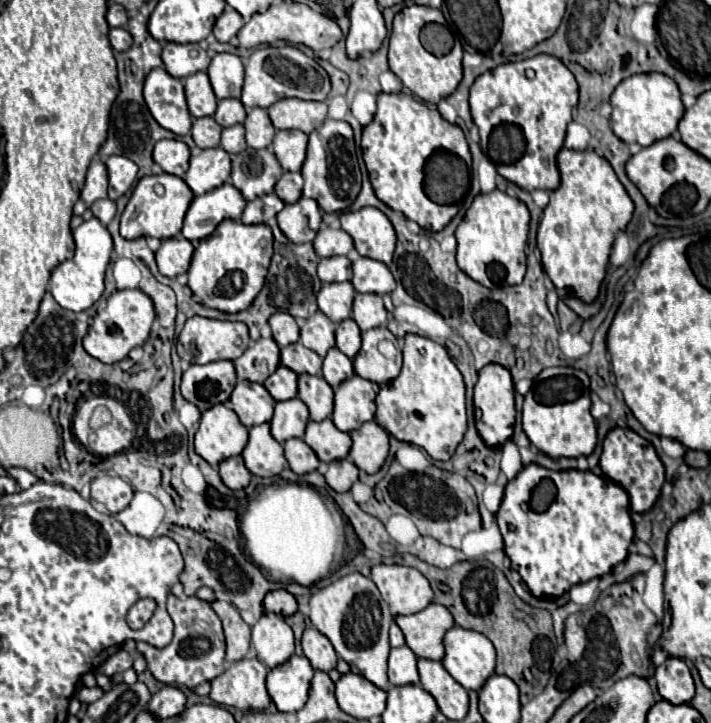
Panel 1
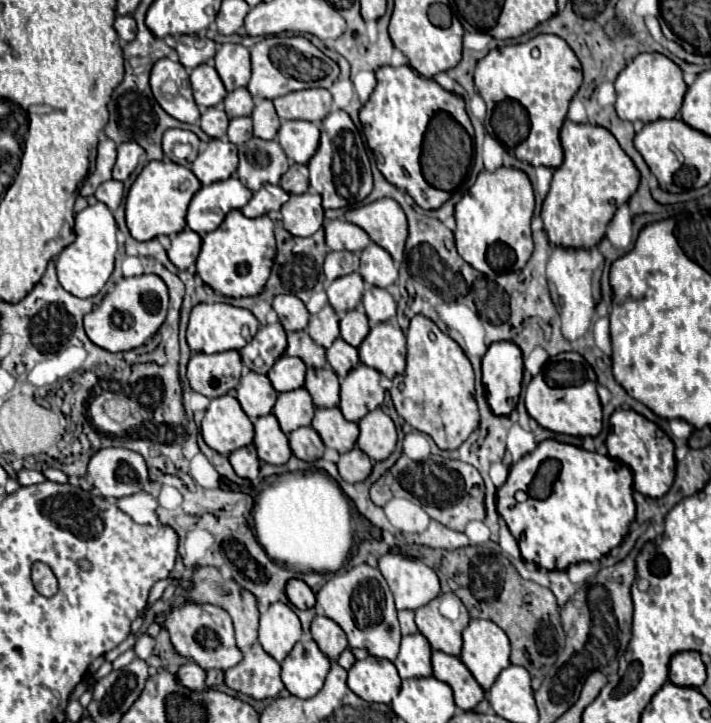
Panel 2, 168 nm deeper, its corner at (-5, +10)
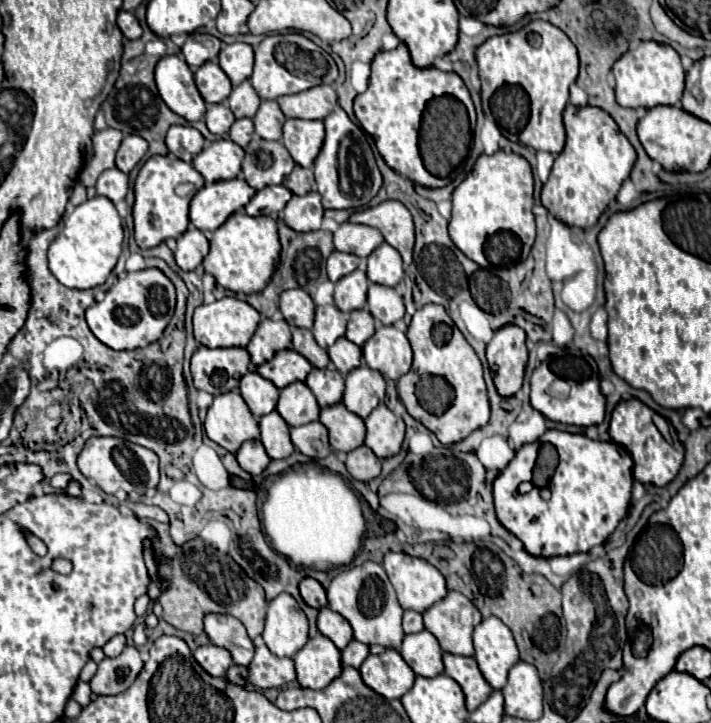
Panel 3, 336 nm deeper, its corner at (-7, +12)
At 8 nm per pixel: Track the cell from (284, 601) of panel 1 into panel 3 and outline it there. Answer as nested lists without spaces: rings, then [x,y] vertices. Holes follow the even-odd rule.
[[[304,578],[300,582],[300,594],[302,594],[302,600],[312,608],[324,608],[326,606],[326,592],[324,592],[322,584],[316,582],[314,578]]]

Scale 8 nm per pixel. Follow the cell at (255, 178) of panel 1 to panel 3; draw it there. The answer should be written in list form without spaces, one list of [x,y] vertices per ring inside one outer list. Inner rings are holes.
[[[254,136],[244,150],[246,156],[242,162],[242,174],[244,180],[256,190],[280,184],[294,168],[292,156],[280,142],[268,142]]]

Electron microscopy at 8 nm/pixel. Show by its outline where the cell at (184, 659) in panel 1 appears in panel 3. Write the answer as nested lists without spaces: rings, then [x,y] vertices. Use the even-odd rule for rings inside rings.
[[[208,614],[204,616],[204,632],[210,644],[216,644],[230,652],[232,662],[238,666],[248,666],[254,658],[254,644],[246,634],[240,620],[228,614]]]

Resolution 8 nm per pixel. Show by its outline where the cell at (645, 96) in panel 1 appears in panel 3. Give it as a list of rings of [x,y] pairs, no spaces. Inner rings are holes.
[[[640,42],[634,52],[626,52],[612,68],[616,78],[616,102],[624,108],[654,108],[676,106],[684,92],[684,70],[680,56],[668,44]]]

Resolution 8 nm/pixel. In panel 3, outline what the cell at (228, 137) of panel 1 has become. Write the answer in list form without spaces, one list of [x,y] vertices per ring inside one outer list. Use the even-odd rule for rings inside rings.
[[[240,118],[240,120],[236,120],[236,122],[232,124],[230,132],[228,132],[230,140],[236,142],[236,144],[240,144],[242,148],[252,140],[252,134],[254,134],[254,124],[252,124],[250,118]]]

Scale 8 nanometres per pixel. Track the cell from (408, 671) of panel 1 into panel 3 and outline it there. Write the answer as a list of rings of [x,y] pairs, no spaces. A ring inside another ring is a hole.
[[[428,630],[404,636],[400,646],[400,656],[412,668],[414,674],[424,678],[434,678],[444,670],[442,648]]]

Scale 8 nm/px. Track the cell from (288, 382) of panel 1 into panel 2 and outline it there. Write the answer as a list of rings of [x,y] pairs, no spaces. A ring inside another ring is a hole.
[[[284,354],[270,368],[268,378],[270,378],[272,386],[276,388],[276,392],[290,392],[290,390],[304,386],[304,374],[306,374],[304,362],[300,358],[292,358],[292,356]]]

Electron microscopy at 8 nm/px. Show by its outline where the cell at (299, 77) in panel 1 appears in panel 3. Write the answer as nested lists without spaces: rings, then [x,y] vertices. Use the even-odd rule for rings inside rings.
[[[304,34],[266,36],[254,48],[254,54],[256,64],[250,82],[262,100],[276,100],[278,96],[296,94],[318,84],[334,84],[334,80],[338,78],[338,66],[332,60],[332,56],[324,52],[320,46],[316,46],[312,40],[308,40]],[[326,62],[328,62],[328,74],[326,74]]]

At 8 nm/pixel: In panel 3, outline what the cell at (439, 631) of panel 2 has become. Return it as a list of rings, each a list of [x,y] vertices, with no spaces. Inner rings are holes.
[[[448,592],[444,600],[430,606],[424,614],[424,626],[436,636],[440,648],[450,654],[472,656],[472,630],[482,620],[476,606],[460,592]]]

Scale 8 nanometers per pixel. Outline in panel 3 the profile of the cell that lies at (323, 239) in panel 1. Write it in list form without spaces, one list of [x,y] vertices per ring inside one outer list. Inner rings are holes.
[[[344,222],[334,232],[334,246],[340,252],[350,252],[360,258],[366,258],[374,248],[378,248],[384,242],[380,232],[372,226],[364,224],[352,224]]]

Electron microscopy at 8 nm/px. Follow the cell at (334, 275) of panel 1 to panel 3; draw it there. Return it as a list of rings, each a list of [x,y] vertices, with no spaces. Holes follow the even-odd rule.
[[[332,252],[328,258],[328,278],[332,282],[340,280],[342,276],[354,272],[360,266],[360,258],[344,252]]]

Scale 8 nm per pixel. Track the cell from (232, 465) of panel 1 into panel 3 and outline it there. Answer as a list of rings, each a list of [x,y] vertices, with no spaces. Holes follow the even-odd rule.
[[[260,440],[244,442],[236,454],[236,460],[250,474],[262,474],[264,468],[270,464],[270,458],[264,452],[264,446],[260,444]]]

